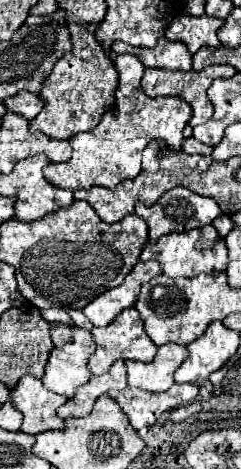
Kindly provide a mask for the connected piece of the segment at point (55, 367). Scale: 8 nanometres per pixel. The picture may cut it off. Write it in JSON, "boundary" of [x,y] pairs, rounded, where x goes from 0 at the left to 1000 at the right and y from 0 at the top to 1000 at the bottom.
{"boundary":[[[253,689],[212,693],[212,723],[228,731],[228,744],[203,757],[203,770],[187,778],[187,800],[178,800],[178,821],[228,838],[303,846],[311,834],[353,821],[378,808],[378,791],[361,787],[369,761],[394,753],[394,727],[369,706],[320,701],[320,697],[270,697]]]}

